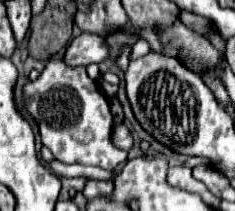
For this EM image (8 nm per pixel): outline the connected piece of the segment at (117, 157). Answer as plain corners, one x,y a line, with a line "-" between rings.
50,60
36,80
22,88
24,108
40,130
42,144
50,148
56,160
64,164
88,164
112,170
128,158
128,152
112,144
112,110
98,82
86,74
86,68
70,68
62,60

